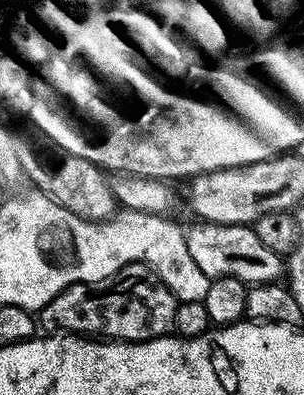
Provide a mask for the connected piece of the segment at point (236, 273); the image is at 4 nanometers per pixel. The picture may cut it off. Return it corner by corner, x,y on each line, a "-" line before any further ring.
202,221
194,225
196,227
188,226
185,231
189,253
193,261
197,261
201,273
205,273
211,280
221,277
237,277
237,281
254,285
274,283
284,274
284,260
263,244
261,237
257,237
254,226
217,225

